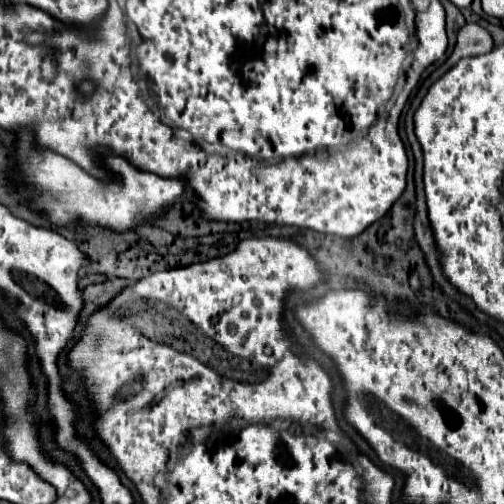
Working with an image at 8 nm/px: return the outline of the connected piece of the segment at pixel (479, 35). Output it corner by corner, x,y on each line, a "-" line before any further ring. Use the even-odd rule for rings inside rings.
466,23
460,31
458,31
458,41
456,41
456,47
452,51
452,55
444,61
442,67
438,67
428,79
426,79
426,87
430,83
434,83
438,77
442,77
450,67
454,67
460,59
464,57
476,57
476,55
484,55
484,53
490,53
494,47
492,43
492,37
486,29
482,29
480,25
476,23

